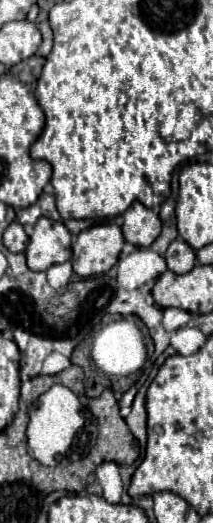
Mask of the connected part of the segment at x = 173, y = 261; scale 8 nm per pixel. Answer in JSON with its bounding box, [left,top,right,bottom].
[166,239,196,275]

